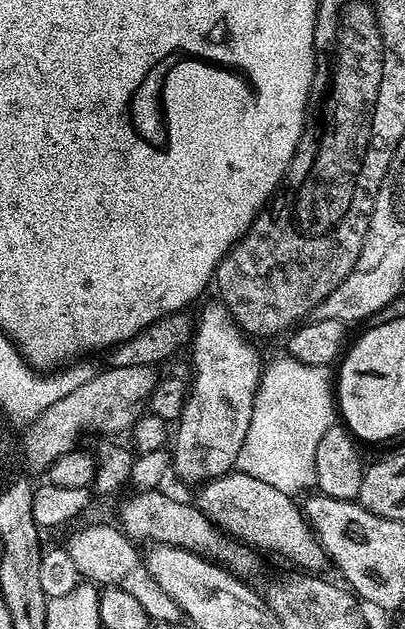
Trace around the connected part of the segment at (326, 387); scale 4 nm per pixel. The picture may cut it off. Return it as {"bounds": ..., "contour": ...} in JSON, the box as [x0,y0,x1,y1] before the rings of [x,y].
{"bounds":[235,358,337,494],"contour":[[[282,358],[283,360],[275,360],[271,365],[262,369],[259,377],[259,389],[255,395],[253,402],[253,418],[249,418],[249,434],[245,434],[245,442],[241,446],[241,454],[237,454],[237,462],[235,468],[240,472],[249,474],[249,478],[261,478],[261,482],[269,482],[269,486],[277,486],[277,490],[282,492],[290,492],[292,494],[300,494],[306,488],[309,490],[315,488],[315,463],[317,462],[317,445],[321,443],[321,438],[325,435],[325,430],[329,430],[331,425],[337,420],[337,396],[333,391],[333,376],[331,376],[326,367],[317,364],[306,364],[300,360],[290,358]]]}

